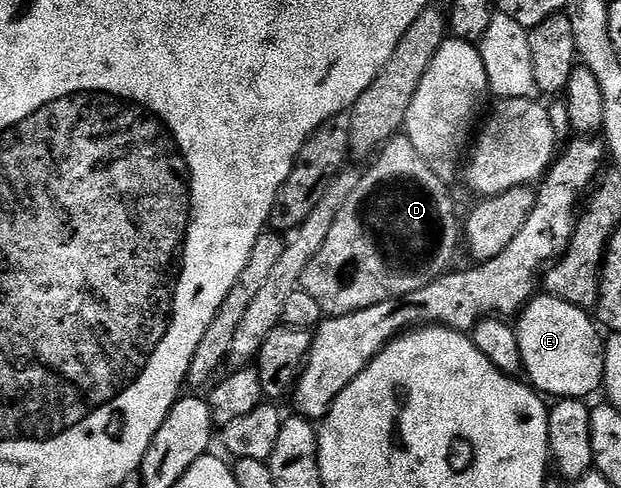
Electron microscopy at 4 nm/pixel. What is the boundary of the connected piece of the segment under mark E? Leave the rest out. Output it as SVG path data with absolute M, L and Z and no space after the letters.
M546 293L532 296L518 314L514 328L523 371L528 382L540 394L551 395L553 399L584 400L602 388L605 341L599 335L596 320L589 315L586 308L570 305Z

